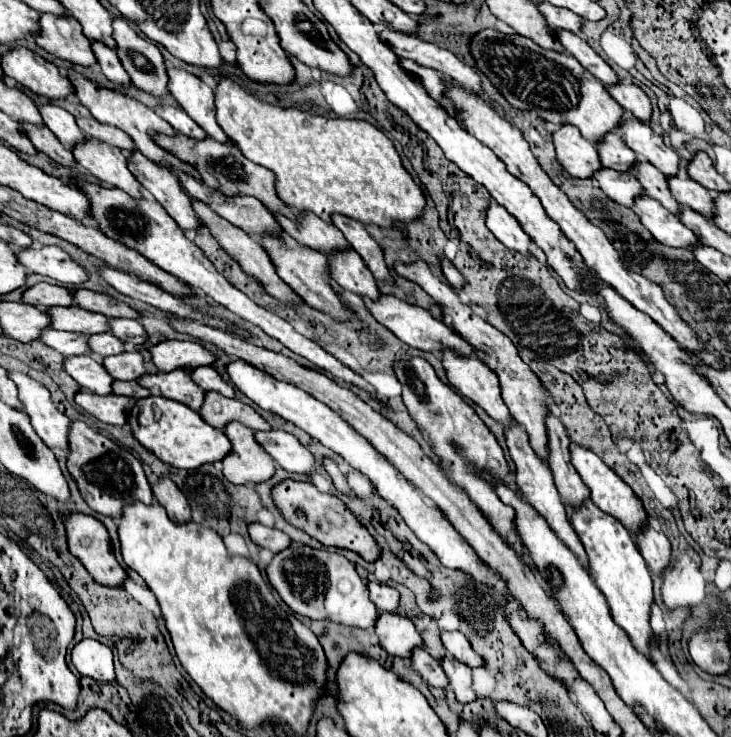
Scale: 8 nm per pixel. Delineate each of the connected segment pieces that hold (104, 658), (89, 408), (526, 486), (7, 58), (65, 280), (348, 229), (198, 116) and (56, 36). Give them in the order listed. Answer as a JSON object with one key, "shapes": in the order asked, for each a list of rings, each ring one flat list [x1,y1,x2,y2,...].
{"shapes":[[[84,638,72,648,72,664,82,676,90,676,98,682,114,680,114,664,112,650,98,640]],[[80,390,74,396,74,402,80,408,84,408,88,414,96,416,98,420,106,424,116,424,116,426,126,424,126,416,134,406,134,400,128,396,116,396,116,394,100,396,90,390]],[[514,424,512,428,508,428,506,432,506,444,508,444,508,450,510,450,510,458,514,460,516,464,516,484,522,492,522,498,540,514,544,516,544,520,548,522,548,526,554,530,554,534,570,548,570,552,580,560,580,564,588,570,588,556,582,548,582,542,578,538,578,534,574,532,570,520,568,520,568,512,560,500,560,494,554,486,554,480,552,480,552,474,550,474,550,468,546,462,542,462,534,450,530,448,530,442,528,442,528,436,526,436,526,430,520,426,520,424]],[[16,46,12,52,4,54,2,68,4,74,14,78,20,86,48,100,66,100,70,94,74,94,72,82,66,80,66,76,62,76,54,64,46,62,24,46]],[[32,244,30,248,16,252,16,256,28,272,50,276,62,284,82,284,88,280,88,272,58,246]],[[334,214,332,224,338,230,342,230,346,240,350,240,350,246,362,256,362,260,372,270,376,280,384,280,384,282,390,282,390,284,394,282,392,272,390,272,390,268,386,266,386,260,384,260,384,250,380,248,380,244,368,234,368,230,360,222,346,218,342,214]],[[168,68,170,76,170,94,180,102,180,106,186,110,186,114,214,140,222,144,232,144,234,142,222,132,218,126,214,114,216,114,216,104,214,104,214,90,196,78,194,74,178,68]],[[42,14,40,32,34,40,40,48,50,52,52,56,68,60,76,66,90,68,98,62,90,38,84,36,82,26,72,16,60,18,60,16]]]}

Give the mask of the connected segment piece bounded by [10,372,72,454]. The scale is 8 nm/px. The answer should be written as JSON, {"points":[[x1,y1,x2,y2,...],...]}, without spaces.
{"points":[[10,372,10,378,18,386,18,398,24,404,24,412,30,416,36,434,44,440,48,448,62,448,70,452,68,434,70,418,66,418,50,400,50,392,36,380,20,372]]}

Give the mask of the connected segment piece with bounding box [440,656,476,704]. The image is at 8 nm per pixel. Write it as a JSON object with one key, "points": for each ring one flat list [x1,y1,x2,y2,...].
{"points":[[444,656,440,658,440,666,444,668,448,680,450,680,450,688,452,692,456,694,456,700,458,702,472,702,476,698,474,690,472,690,472,672,466,664,458,662,456,658,450,658,450,656]]}

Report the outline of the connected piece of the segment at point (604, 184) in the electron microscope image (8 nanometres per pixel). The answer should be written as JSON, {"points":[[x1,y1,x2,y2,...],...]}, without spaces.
{"points":[[600,168,594,172,594,180,598,182,598,186,602,188,602,192,616,200,618,204,626,204,628,208,634,202,634,196,642,194,642,186,638,184,638,180,634,180,632,172,618,172,618,170,610,170,610,168]]}

